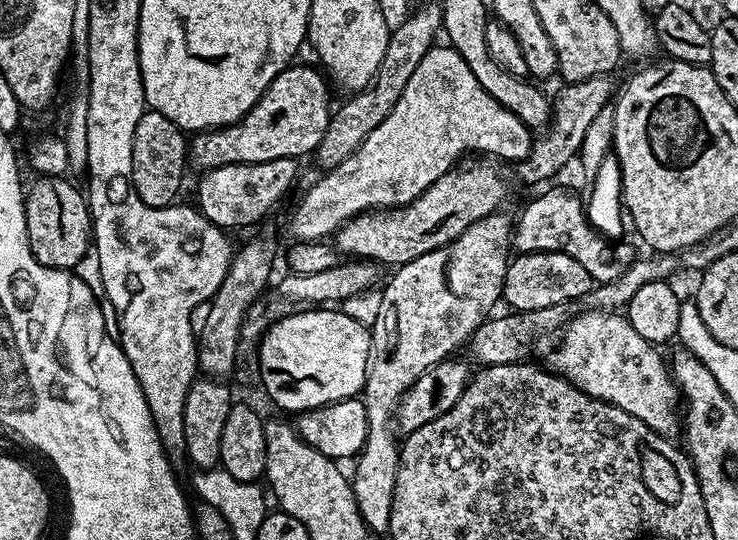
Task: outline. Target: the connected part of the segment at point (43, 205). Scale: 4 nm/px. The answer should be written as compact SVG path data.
M41 176L35 177L32 185L27 185L24 198L24 213L26 214L26 234L30 238L30 250L34 258L42 266L51 268L75 269L84 255L90 250L92 238L92 216L88 212L88 202L83 191L80 192L64 176Z

